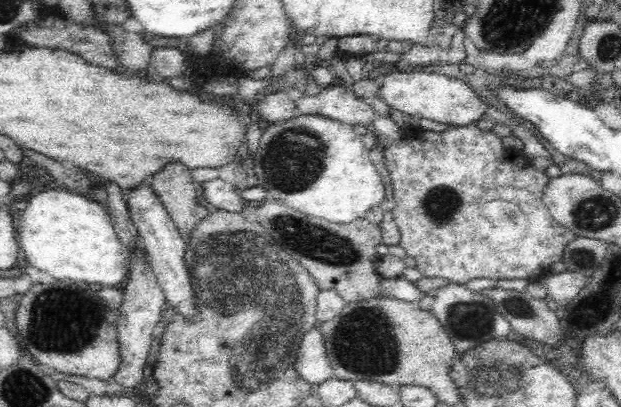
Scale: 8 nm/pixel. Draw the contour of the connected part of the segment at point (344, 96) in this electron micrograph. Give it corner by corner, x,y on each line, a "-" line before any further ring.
338,81
322,88
318,95
299,98
296,111
304,115
319,115
350,126
361,124
369,127
378,119
370,104
369,97
357,97
350,89
343,89

